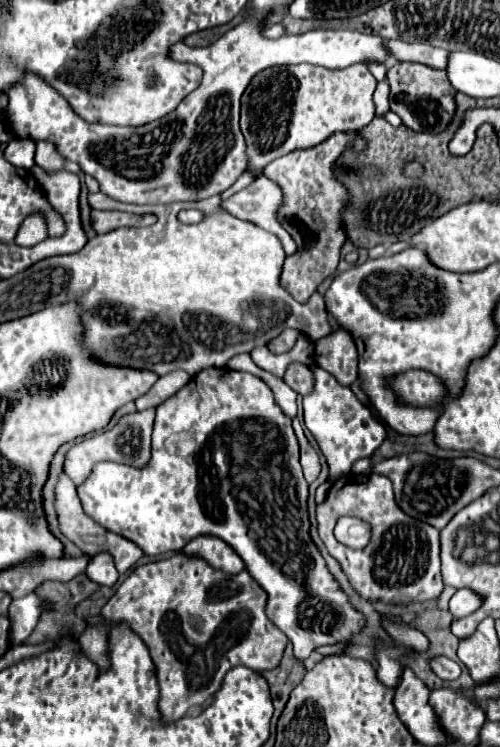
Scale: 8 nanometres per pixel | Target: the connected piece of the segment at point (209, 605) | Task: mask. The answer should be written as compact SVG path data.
M173 554L169 558L137 566L129 574L129 578L119 586L113 598L103 606L101 622L87 626L83 634L77 638L77 642L85 652L85 656L93 660L93 664L97 664L101 670L107 670L111 628L125 622L133 632L137 632L137 636L147 644L151 652L151 660L155 664L155 674L159 680L159 694L161 694L157 702L161 722L169 724L185 718L191 708L207 706L213 700L215 692L219 690L225 672L229 672L231 668L245 666L255 672L263 672L279 666L279 660L287 646L287 636L267 620L265 604L267 604L267 594L249 576L247 570L239 572L237 576L215 572L215 568L203 564L203 560L199 558Z

